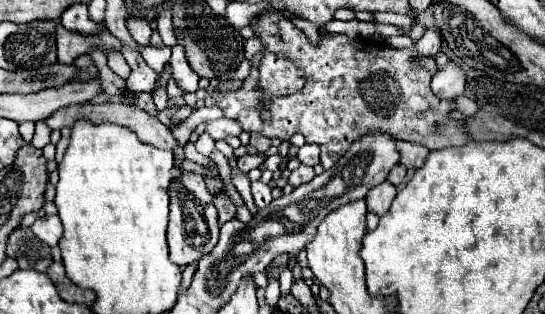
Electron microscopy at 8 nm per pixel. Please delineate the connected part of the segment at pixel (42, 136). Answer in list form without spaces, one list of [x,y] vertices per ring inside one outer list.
[[[44,122],[35,123],[35,133],[31,144],[35,145],[35,147],[39,147],[39,149],[41,149],[41,147],[45,147],[47,143],[50,143],[50,134],[51,129],[49,129]]]

